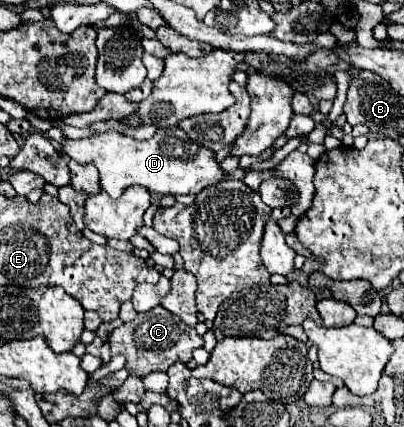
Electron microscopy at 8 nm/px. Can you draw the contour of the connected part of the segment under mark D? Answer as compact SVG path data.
M168 127L158 129L154 137L138 141L116 131L98 133L88 139L66 139L64 151L78 163L94 163L100 171L100 187L114 199L120 197L126 187L140 185L160 195L198 195L202 189L212 187L228 177L220 167L214 153L202 145L196 145L182 129Z

